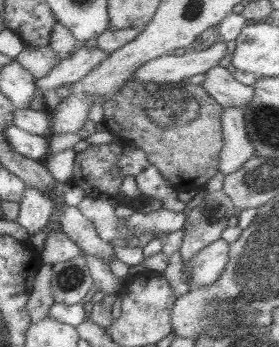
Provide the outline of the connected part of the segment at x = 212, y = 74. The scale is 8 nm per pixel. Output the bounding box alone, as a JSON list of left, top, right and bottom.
[202,65,255,108]

